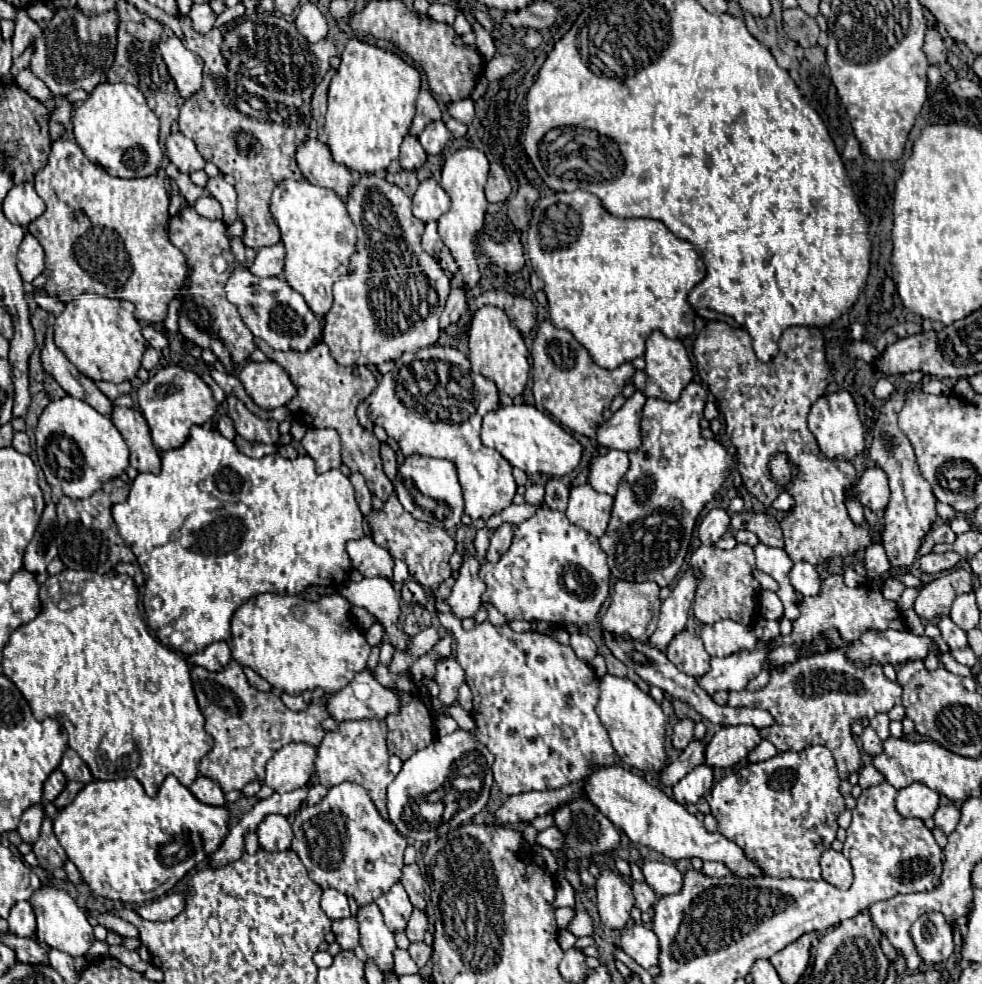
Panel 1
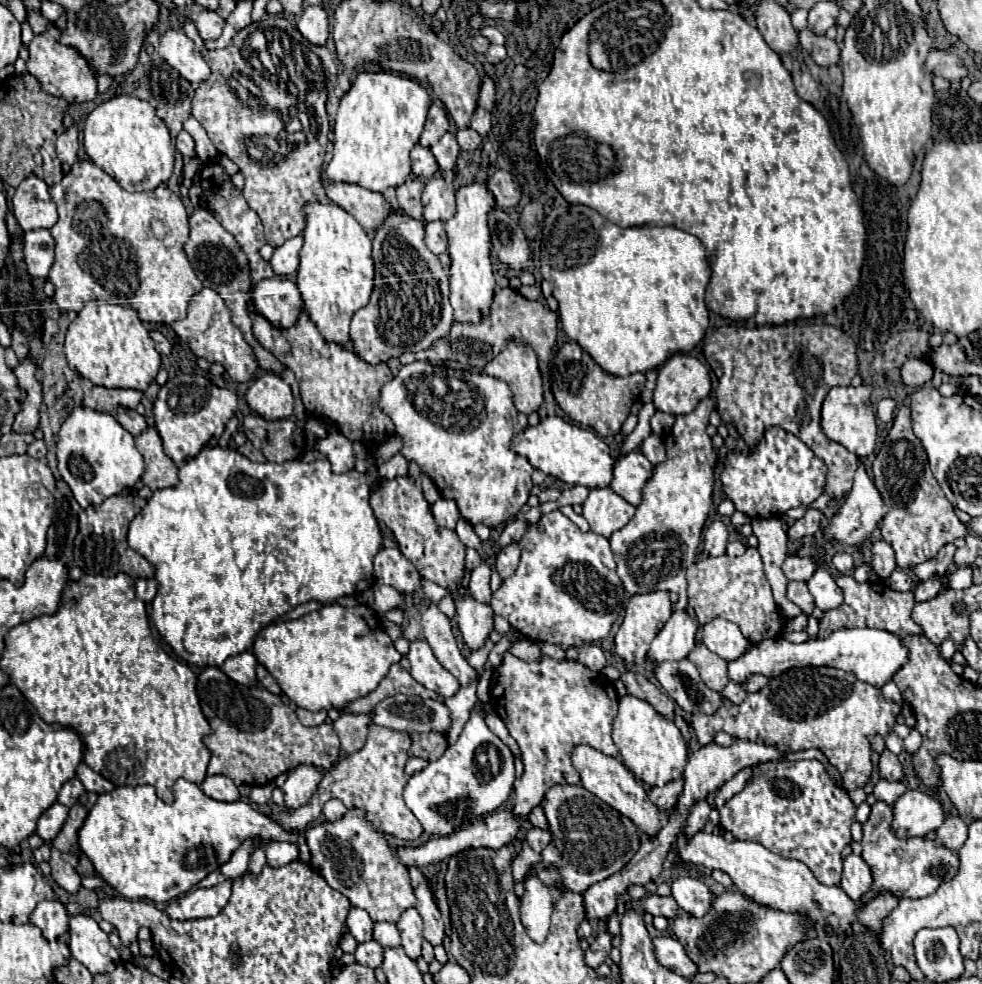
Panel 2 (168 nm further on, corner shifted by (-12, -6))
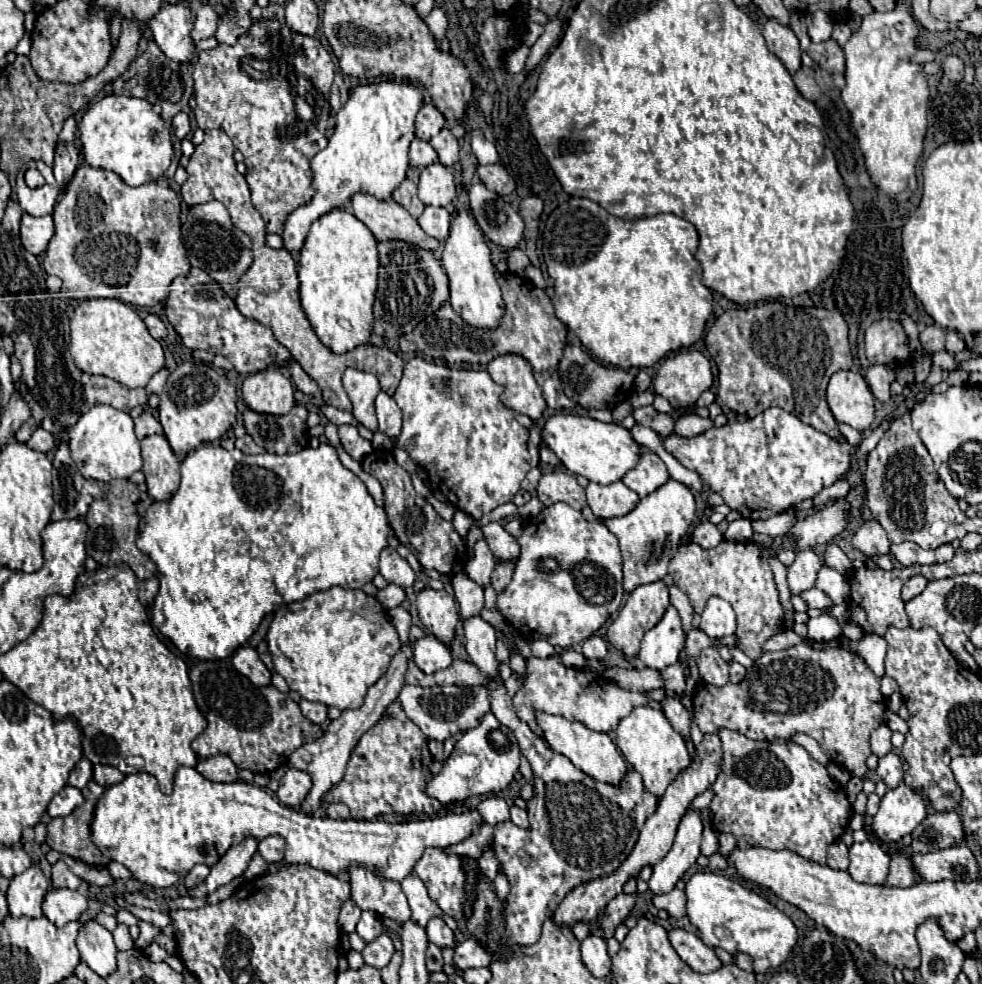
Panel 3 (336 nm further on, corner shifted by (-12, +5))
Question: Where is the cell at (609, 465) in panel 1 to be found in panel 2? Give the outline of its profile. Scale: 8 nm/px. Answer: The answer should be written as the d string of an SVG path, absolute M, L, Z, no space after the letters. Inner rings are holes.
M630 452L628 456L618 460L610 488L618 492L626 502L638 506L642 502L642 488L650 480L652 472L654 464L648 462L644 454Z

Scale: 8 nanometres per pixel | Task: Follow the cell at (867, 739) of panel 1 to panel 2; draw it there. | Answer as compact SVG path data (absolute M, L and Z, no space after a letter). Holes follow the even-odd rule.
M884 750L884 752L880 754L880 764L878 764L878 768L880 768L880 776L882 776L884 780L890 780L890 782L898 782L898 780L902 780L902 776L904 776L902 764L898 762L898 756L894 756L890 750Z

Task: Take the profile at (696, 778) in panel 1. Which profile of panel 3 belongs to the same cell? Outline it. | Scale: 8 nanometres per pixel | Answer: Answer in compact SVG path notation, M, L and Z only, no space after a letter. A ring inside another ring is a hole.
M690 809L680 825L668 855L654 867L654 873L648 881L652 893L668 893L674 889L676 881L696 863L702 843L702 817L698 809Z

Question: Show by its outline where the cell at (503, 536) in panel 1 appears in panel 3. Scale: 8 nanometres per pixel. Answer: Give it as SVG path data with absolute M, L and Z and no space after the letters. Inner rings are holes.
M498 561L492 571L492 587L500 593L512 579L514 573L514 561Z

